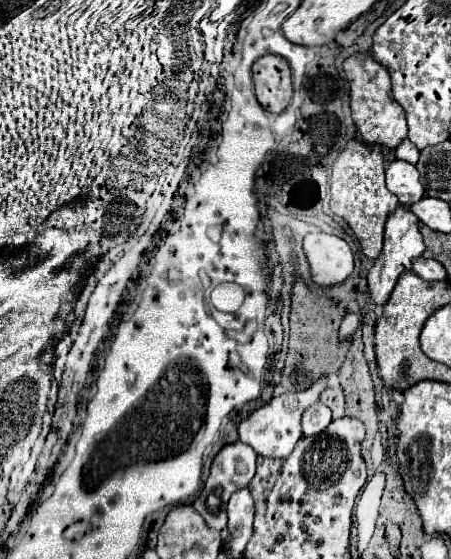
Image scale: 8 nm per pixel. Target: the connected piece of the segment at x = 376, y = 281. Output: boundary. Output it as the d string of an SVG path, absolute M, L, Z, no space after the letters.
M399 206L385 224L385 242L383 242L383 250L379 254L379 258L375 260L373 268L367 274L367 286L369 286L369 296L371 302L375 306L375 312L379 312L383 308L383 304L389 300L397 278L405 272L411 270L411 262L413 258L419 258L425 250L423 244L423 236L417 228L417 218L413 216L413 212L409 212L409 206Z

